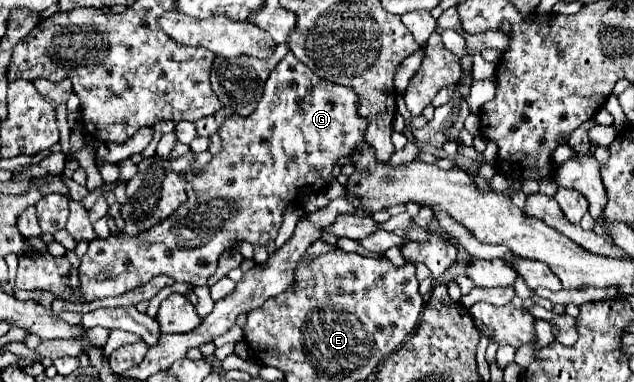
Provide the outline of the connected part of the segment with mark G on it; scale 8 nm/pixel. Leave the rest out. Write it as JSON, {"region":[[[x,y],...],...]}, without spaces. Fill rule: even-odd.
{"region":[[[288,54],[270,72],[256,110],[250,116],[230,114],[218,128],[222,138],[220,154],[212,156],[210,164],[200,170],[196,164],[192,164],[186,172],[182,172],[186,180],[186,202],[180,206],[180,210],[176,210],[176,214],[172,214],[172,218],[166,218],[142,238],[128,238],[124,234],[122,238],[108,236],[90,242],[78,270],[80,298],[84,302],[92,302],[98,298],[120,296],[146,284],[158,274],[166,274],[176,282],[204,286],[208,276],[216,270],[218,258],[224,250],[230,250],[240,242],[266,246],[268,240],[274,240],[278,234],[286,204],[296,204],[302,192],[324,190],[334,180],[332,170],[336,162],[344,156],[352,156],[364,140],[368,120],[358,114],[358,106],[360,98],[352,88],[316,78],[308,66],[304,66],[296,56]]]}

